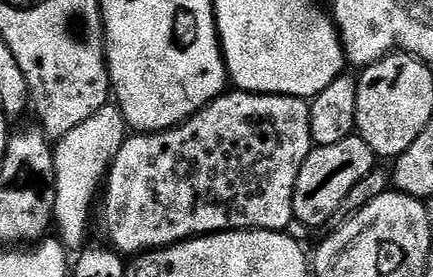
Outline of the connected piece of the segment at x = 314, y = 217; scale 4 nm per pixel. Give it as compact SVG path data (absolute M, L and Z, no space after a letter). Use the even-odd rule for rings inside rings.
M354 134L350 138L346 138L346 142L337 142L335 146L322 146L321 148L313 147L312 153L306 158L306 162L302 162L302 174L298 174L298 182L294 186L294 220L297 225L305 224L308 228L320 228L335 212L339 213L346 202L346 194L350 194L350 190L354 190L354 186L358 186L358 182L362 182L362 178L366 178L366 174L370 174L372 168L377 167L378 157L376 153L370 150L370 146L364 141L359 134Z

